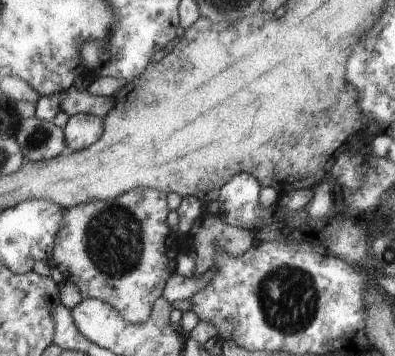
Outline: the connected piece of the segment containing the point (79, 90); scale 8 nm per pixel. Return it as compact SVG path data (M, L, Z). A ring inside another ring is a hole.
M82 82L66 91L65 102L61 106L62 111L66 111L70 116L87 113L101 118L106 117L114 107L115 98L90 94L84 86L85 82Z

